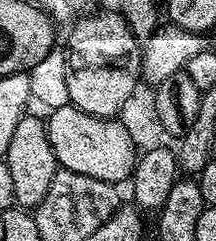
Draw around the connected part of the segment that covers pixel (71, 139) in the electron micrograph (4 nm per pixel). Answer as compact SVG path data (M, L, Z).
M69 104L49 110L45 122L48 143L52 145L52 151L61 168L88 175L92 179L107 181L113 186L117 186L118 181L125 182L133 174L136 148L132 136L120 120L93 117Z

